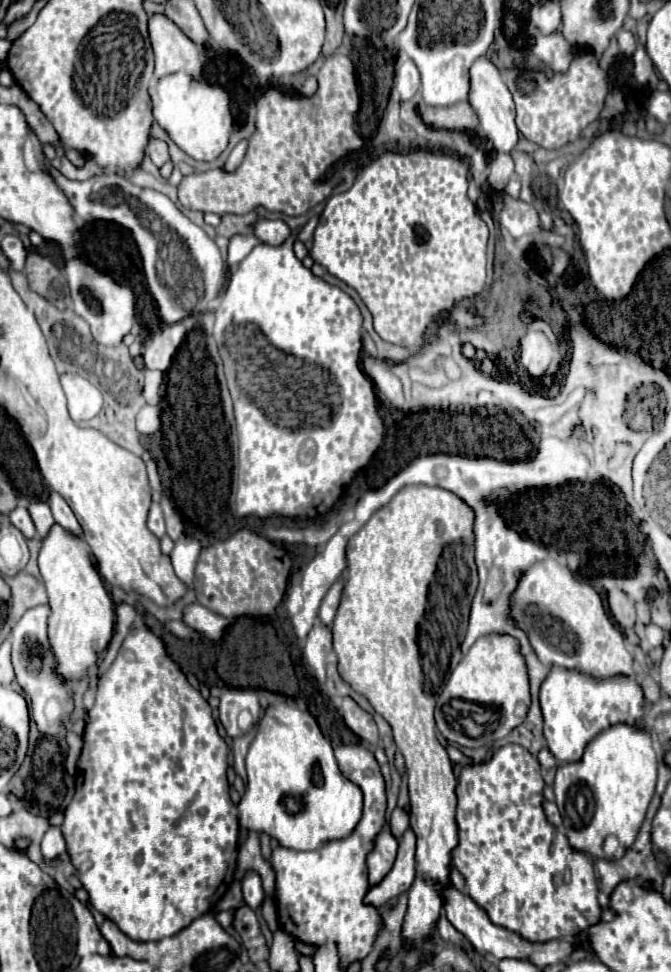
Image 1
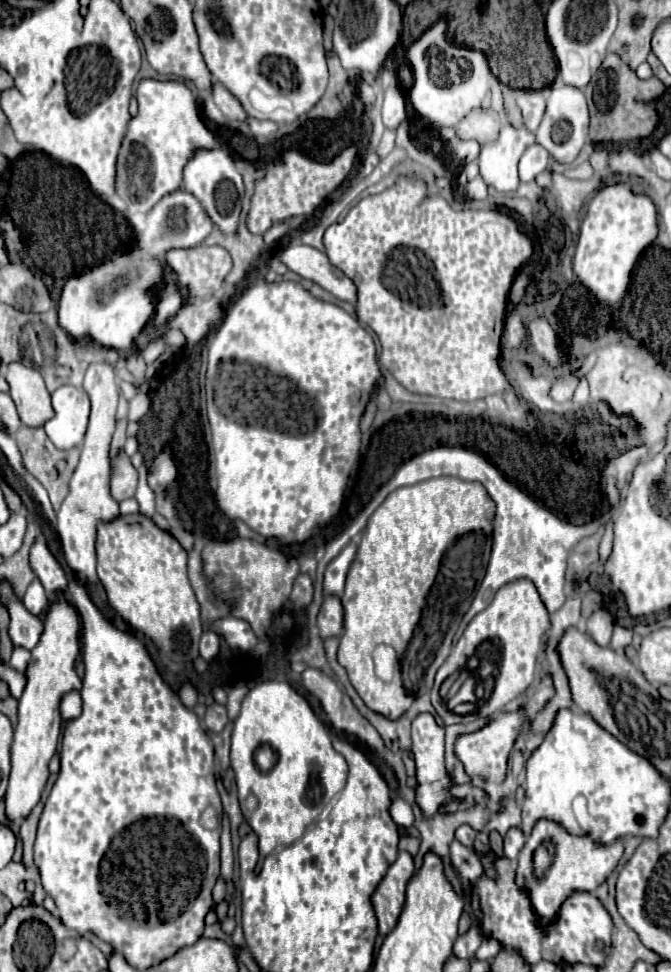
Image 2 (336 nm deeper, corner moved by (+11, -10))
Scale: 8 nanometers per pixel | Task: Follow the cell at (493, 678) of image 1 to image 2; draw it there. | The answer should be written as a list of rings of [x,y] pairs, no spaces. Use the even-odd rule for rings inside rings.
[[[515,580],[505,584],[493,598],[493,602],[479,612],[469,626],[465,628],[463,636],[459,638],[459,642],[455,644],[453,652],[449,654],[449,658],[445,660],[445,664],[437,670],[435,676],[435,686],[431,690],[431,702],[433,706],[441,706],[441,698],[439,698],[439,686],[457,670],[461,670],[469,656],[477,652],[477,648],[483,642],[497,642],[493,648],[493,654],[499,654],[499,674],[495,680],[495,688],[493,688],[493,714],[501,712],[511,700],[519,698],[535,680],[535,666],[537,666],[537,654],[541,650],[541,642],[545,632],[549,630],[549,614],[543,606],[543,602],[539,600],[539,594],[535,590],[535,586],[529,580]]]

